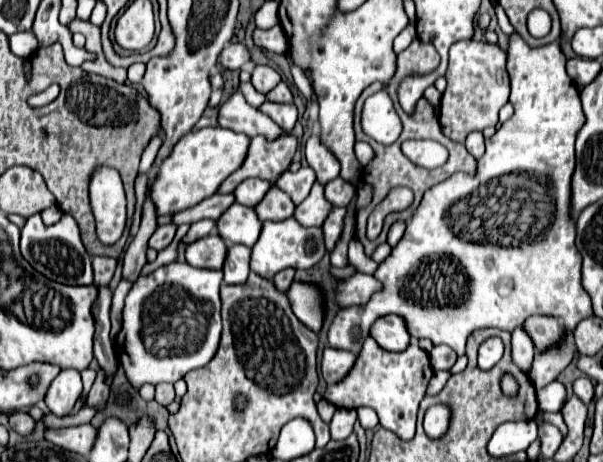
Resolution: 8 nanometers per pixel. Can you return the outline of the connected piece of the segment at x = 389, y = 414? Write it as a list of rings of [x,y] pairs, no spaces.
[[[368,337],[362,343],[360,353],[356,355],[356,363],[342,381],[328,385],[324,399],[342,409],[358,409],[362,405],[372,407],[384,429],[394,431],[400,439],[412,439],[416,427],[418,405],[426,393],[426,385],[432,379],[434,371],[430,367],[428,353],[420,349],[417,339],[411,339],[410,347],[402,353],[380,351],[376,343]]]

